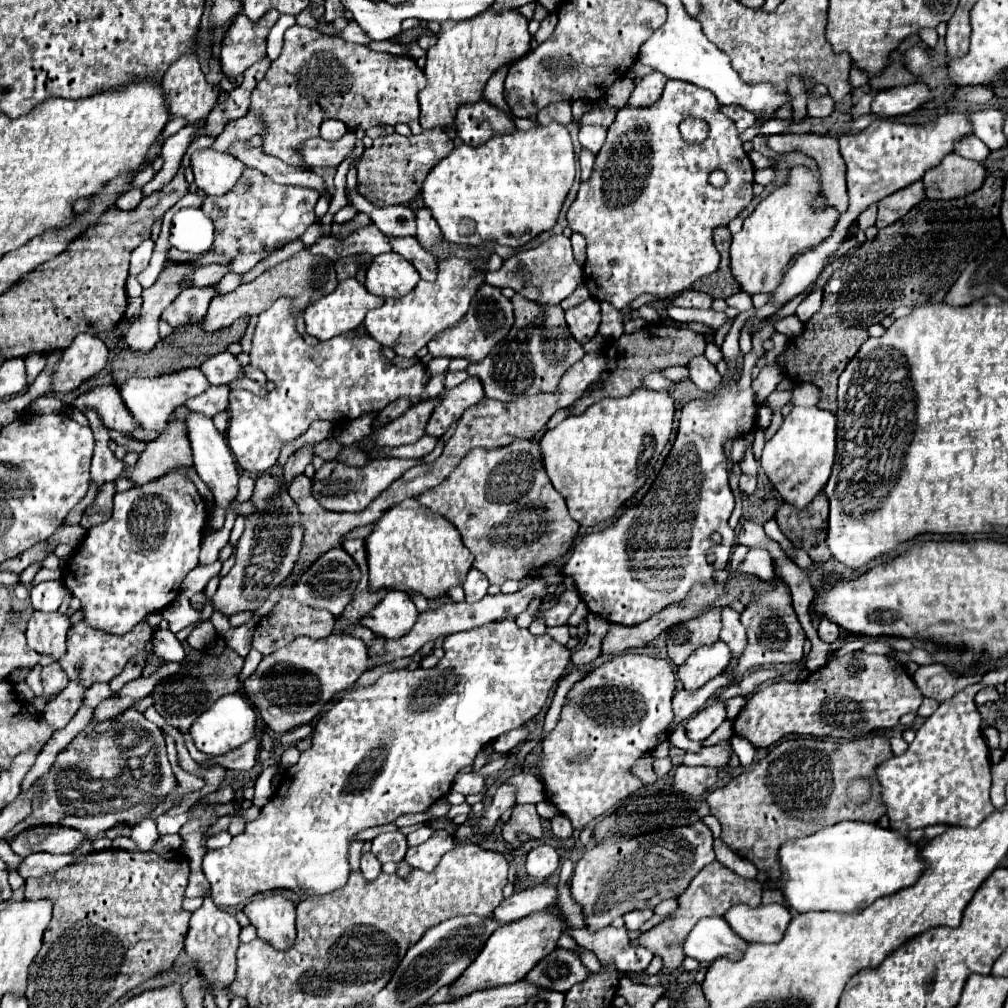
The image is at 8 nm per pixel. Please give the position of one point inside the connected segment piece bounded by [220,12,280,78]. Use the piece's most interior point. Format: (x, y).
(244, 44)

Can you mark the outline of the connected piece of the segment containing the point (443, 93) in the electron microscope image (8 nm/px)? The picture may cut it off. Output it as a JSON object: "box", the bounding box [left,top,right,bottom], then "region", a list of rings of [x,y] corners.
{"box":[420,8,530,128],"region":[[[488,8],[482,16],[464,22],[442,22],[438,42],[428,50],[426,76],[428,86],[420,90],[420,126],[430,128],[454,128],[454,116],[458,106],[474,104],[484,98],[484,86],[488,78],[500,68],[516,62],[530,50],[528,20],[518,10],[506,10],[502,14]]]}

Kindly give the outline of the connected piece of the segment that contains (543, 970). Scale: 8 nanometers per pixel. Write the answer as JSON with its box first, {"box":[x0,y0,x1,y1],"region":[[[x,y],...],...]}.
{"box":[526,948,590,992],"region":[[[556,948],[528,972],[526,982],[544,984],[544,988],[568,992],[568,988],[584,982],[586,978],[590,978],[590,972],[578,960],[578,956],[574,956],[574,952],[570,950]]]}

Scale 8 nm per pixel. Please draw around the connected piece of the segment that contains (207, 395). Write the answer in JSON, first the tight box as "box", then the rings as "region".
{"box":[188,386,228,418],"region":[[[210,386],[202,396],[196,396],[194,400],[188,400],[188,408],[192,412],[200,412],[208,418],[214,418],[220,412],[228,410],[228,386]]]}

